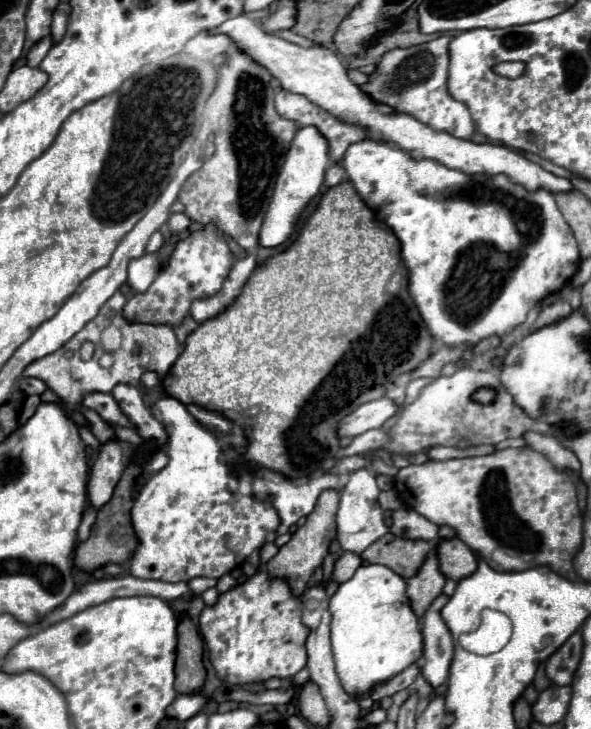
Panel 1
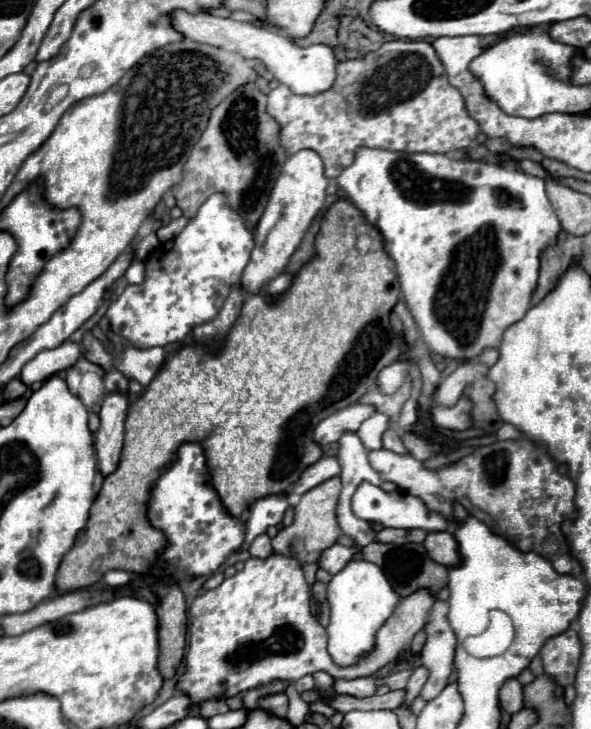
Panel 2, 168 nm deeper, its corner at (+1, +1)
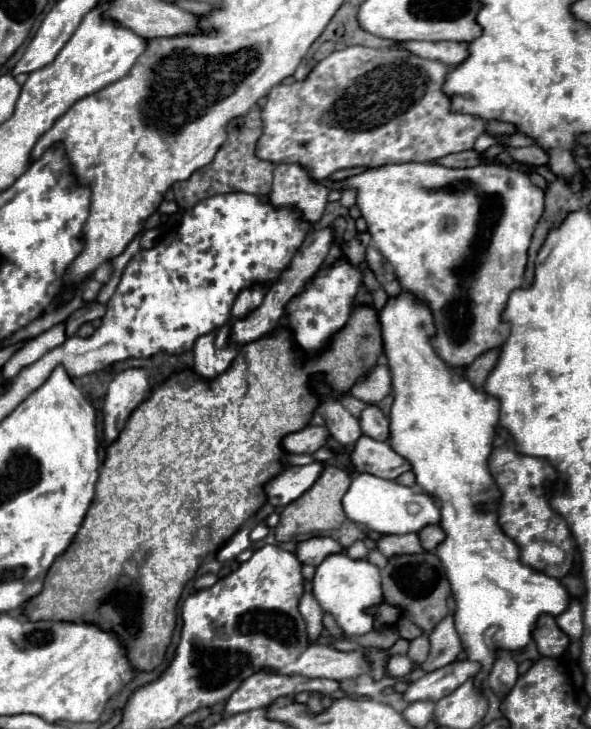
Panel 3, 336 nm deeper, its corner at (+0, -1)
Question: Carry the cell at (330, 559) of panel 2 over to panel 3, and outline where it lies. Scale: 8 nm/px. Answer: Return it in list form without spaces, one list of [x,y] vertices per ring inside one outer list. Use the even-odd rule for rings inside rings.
[[[314,537],[296,545],[298,561],[312,567],[320,565],[322,559],[332,553],[342,553],[342,547],[336,539],[330,539],[330,537]]]

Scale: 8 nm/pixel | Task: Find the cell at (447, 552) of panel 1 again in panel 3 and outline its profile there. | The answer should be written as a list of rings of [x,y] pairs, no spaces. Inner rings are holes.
[[[430,525],[430,527],[424,527],[420,533],[420,543],[426,551],[434,551],[438,547],[438,543],[444,541],[444,531],[440,525]]]

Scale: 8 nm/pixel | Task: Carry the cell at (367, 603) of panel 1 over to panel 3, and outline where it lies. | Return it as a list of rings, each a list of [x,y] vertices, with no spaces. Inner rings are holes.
[[[346,553],[328,555],[314,571],[312,593],[320,607],[336,619],[346,635],[366,635],[374,625],[374,617],[366,615],[366,609],[382,601],[380,569],[370,561],[348,559]]]

